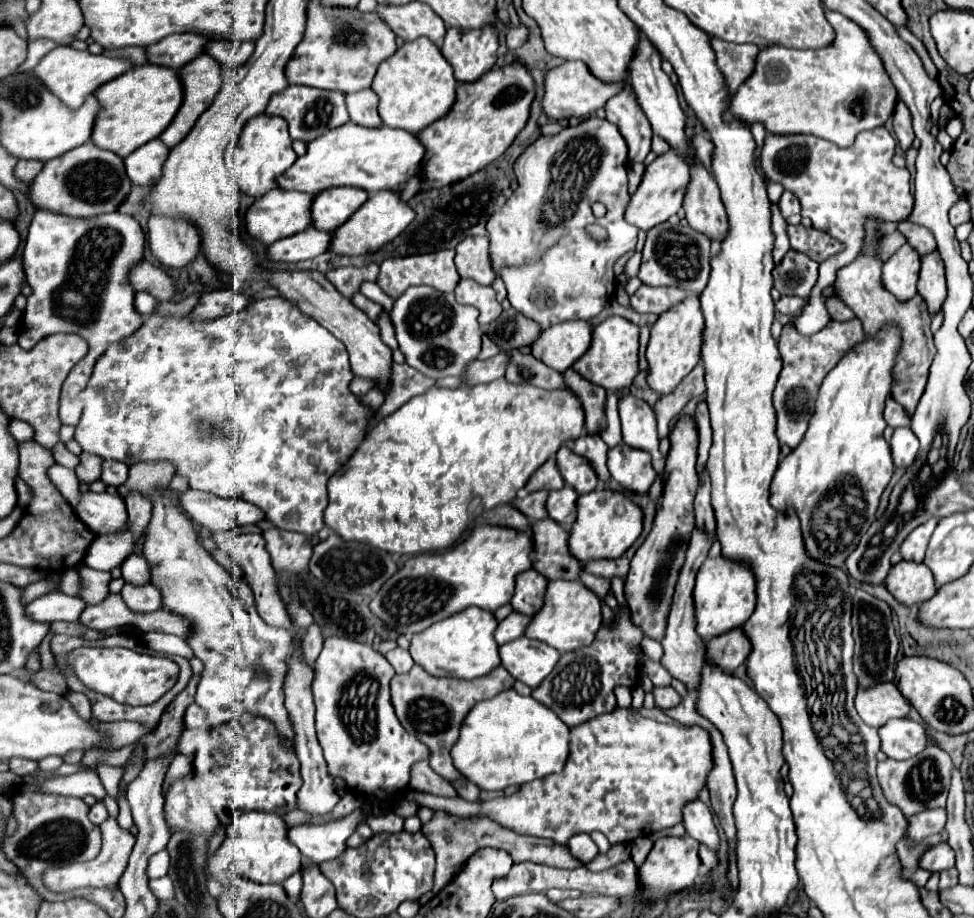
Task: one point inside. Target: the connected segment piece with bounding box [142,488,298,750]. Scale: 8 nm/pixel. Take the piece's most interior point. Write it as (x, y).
(245, 661)

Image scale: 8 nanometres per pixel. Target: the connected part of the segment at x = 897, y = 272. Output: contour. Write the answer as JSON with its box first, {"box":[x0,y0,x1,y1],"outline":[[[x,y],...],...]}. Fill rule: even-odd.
{"box":[882,244,920,300],"outline":[[[904,244],[882,266],[882,284],[898,300],[908,300],[916,294],[920,274],[920,254],[910,244]]]}

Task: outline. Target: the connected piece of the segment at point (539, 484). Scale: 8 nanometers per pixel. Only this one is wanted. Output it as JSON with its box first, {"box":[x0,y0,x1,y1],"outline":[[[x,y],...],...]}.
{"box":[526,458,564,492],"outline":[[[548,458],[534,474],[532,474],[532,478],[528,480],[528,484],[526,484],[526,490],[528,492],[536,492],[536,490],[558,490],[558,488],[562,488],[564,486],[564,480],[562,480],[562,476],[560,476],[560,472],[558,472],[558,468],[556,468],[556,462],[554,462],[554,458]]]}

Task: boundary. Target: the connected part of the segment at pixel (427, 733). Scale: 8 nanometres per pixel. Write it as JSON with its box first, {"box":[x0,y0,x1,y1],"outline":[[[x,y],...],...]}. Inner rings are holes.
{"box":[390,664,514,802],"outline":[[[418,664],[406,674],[396,674],[390,682],[392,706],[394,706],[394,712],[400,720],[400,724],[430,748],[432,770],[436,770],[440,776],[444,776],[448,782],[452,782],[452,786],[458,790],[460,798],[464,798],[464,800],[470,800],[470,802],[478,800],[480,788],[476,784],[472,784],[470,780],[464,780],[464,776],[460,776],[460,772],[456,772],[456,766],[452,764],[452,756],[450,756],[452,744],[456,744],[464,716],[468,716],[472,706],[476,706],[482,700],[490,700],[490,698],[498,696],[500,692],[512,688],[512,684],[514,684],[514,678],[508,676],[506,668],[502,668],[502,666],[494,668],[488,676],[482,676],[476,680],[454,680],[454,678],[430,676]]]}

